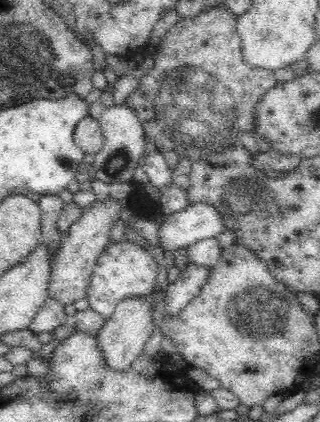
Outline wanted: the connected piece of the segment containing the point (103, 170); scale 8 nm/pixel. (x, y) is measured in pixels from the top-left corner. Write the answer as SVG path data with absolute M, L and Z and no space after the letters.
M127 103L111 104L105 108L98 118L104 135L104 144L99 152L94 154L92 163L92 179L100 180L107 184L114 182L127 182L139 176L140 167L145 152L145 136L143 126L137 118L135 109Z

